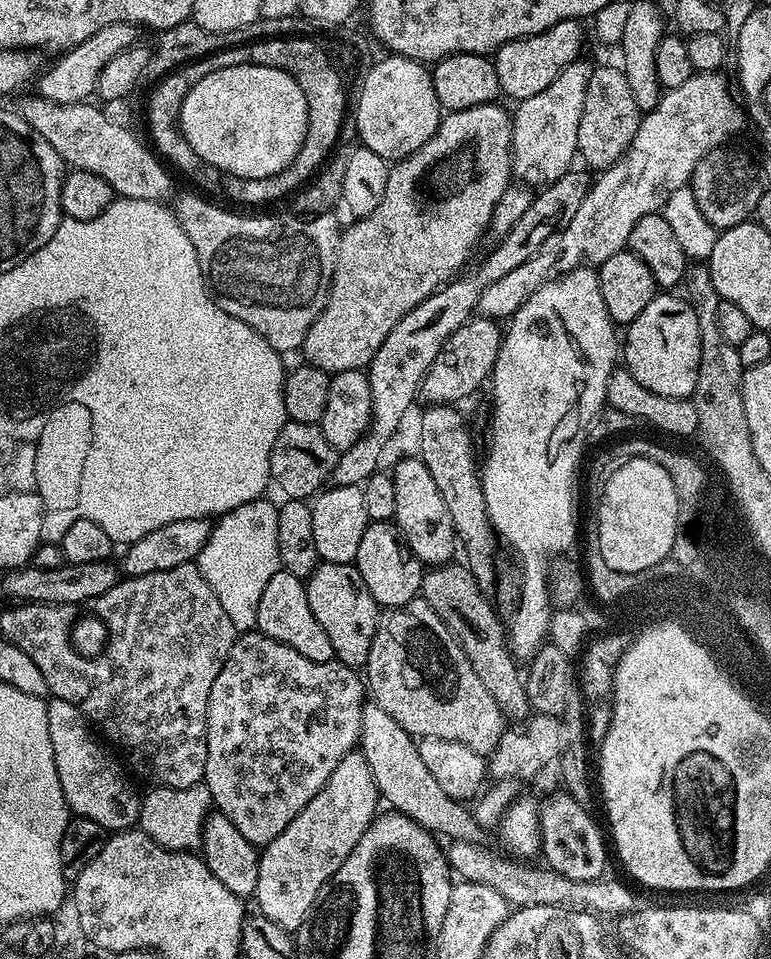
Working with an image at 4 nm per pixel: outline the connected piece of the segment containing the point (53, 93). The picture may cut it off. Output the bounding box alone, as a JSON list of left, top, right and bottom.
[39,22,138,104]

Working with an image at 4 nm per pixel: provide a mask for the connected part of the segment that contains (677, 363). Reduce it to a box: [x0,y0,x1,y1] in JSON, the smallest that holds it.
[622,294,700,398]

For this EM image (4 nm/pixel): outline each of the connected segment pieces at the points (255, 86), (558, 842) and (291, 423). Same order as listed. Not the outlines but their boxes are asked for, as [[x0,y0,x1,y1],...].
[[178,64,308,180],[540,794,608,880],[270,419,337,500]]

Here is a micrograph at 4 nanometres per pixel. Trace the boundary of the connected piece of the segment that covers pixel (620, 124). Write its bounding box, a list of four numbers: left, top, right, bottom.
[578,64,642,170]

